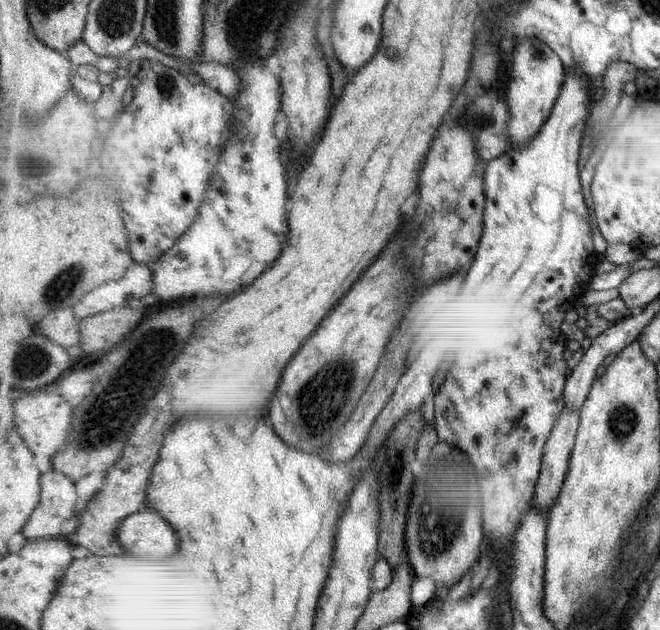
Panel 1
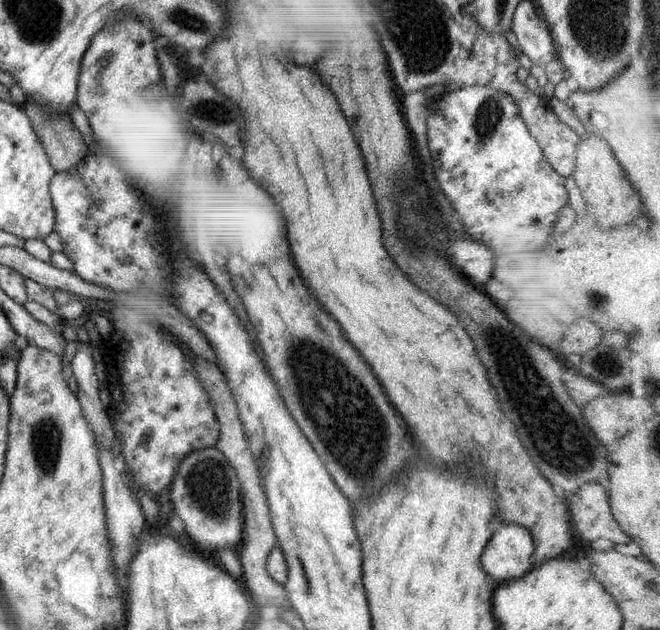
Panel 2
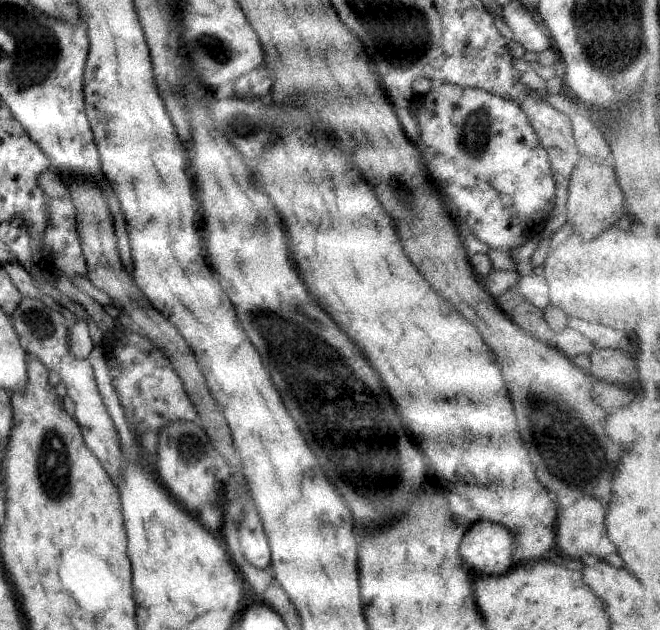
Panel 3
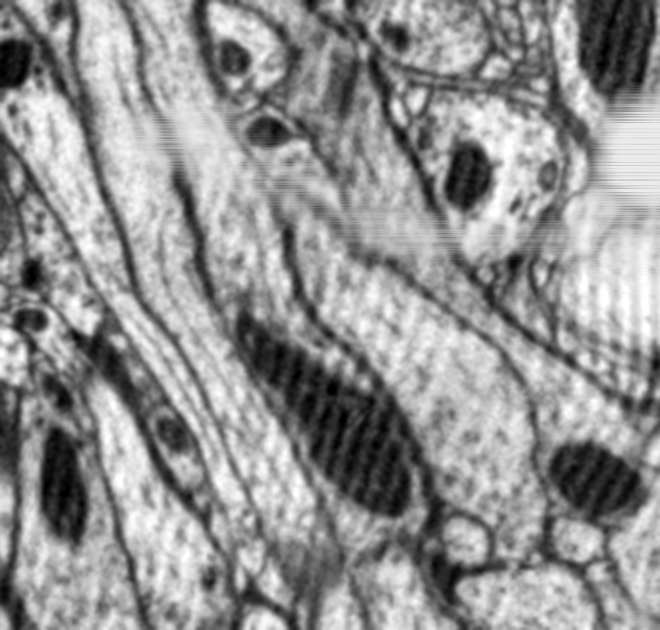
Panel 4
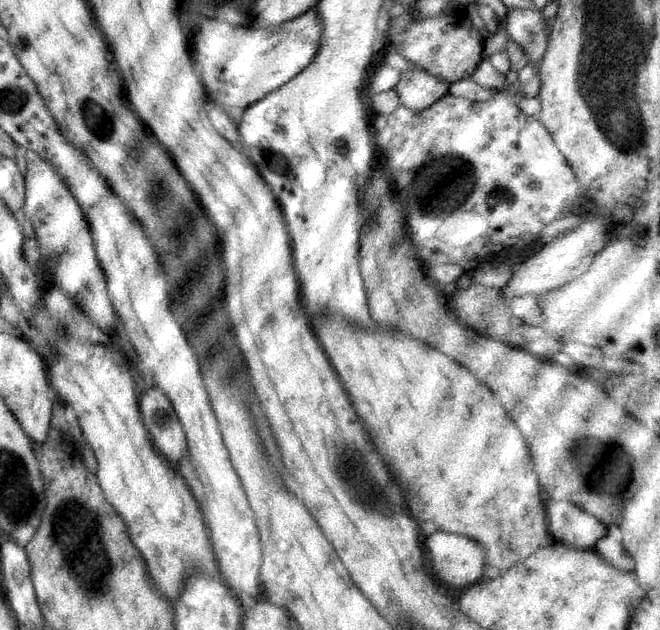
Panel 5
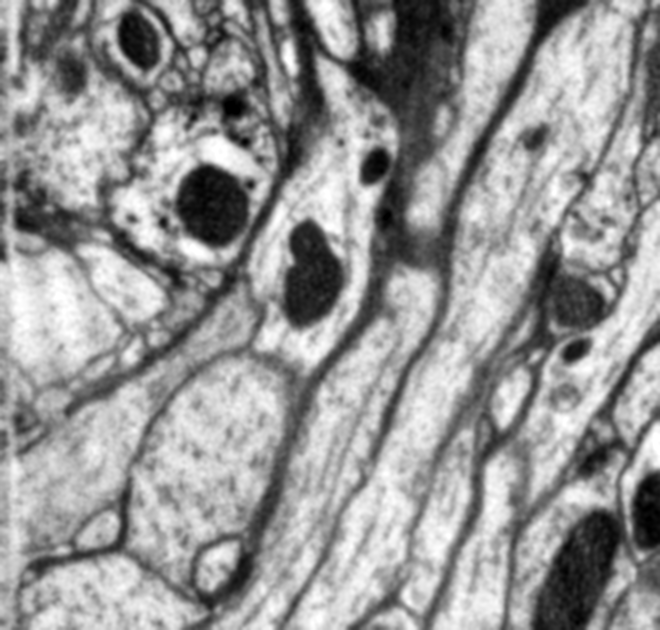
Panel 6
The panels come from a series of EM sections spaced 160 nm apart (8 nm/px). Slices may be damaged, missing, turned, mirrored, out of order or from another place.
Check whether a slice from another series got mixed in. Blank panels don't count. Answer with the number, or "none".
none

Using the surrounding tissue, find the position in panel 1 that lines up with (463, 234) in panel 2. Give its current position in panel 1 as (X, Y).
(195, 241)

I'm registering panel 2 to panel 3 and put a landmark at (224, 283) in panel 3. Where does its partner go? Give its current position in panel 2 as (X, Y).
(234, 288)

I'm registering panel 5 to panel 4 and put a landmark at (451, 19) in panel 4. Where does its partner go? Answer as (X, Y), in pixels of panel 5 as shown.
(458, 22)

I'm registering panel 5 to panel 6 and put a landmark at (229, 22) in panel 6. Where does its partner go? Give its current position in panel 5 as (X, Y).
(444, 22)

